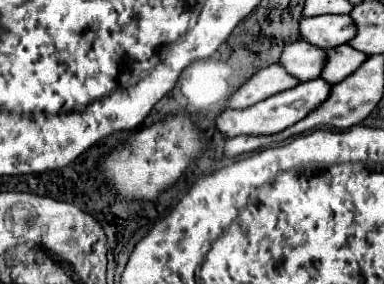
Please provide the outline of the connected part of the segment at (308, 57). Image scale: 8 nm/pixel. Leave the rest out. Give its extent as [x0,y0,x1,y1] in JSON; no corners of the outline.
[280,41,326,81]

